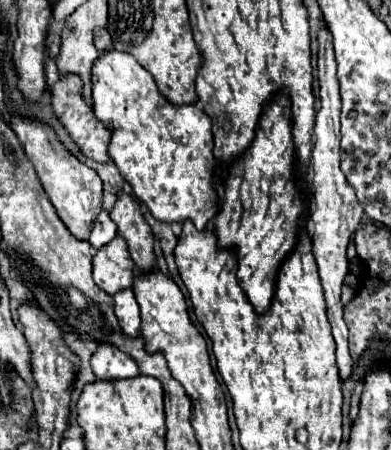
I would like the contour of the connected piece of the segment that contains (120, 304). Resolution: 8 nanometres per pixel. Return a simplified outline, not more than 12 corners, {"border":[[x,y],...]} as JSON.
{"border":[[132,289],[114,295],[114,313],[128,337],[140,331]]}

